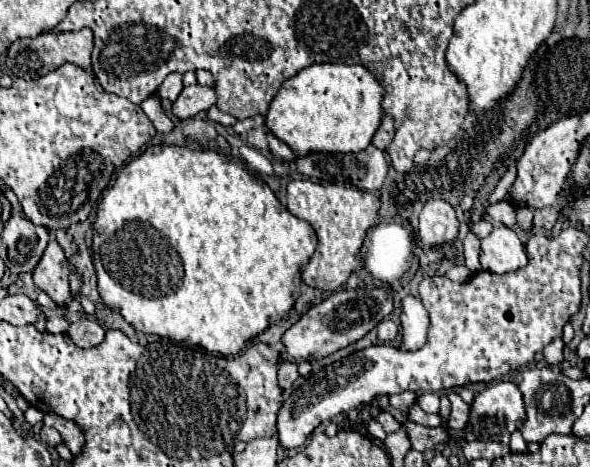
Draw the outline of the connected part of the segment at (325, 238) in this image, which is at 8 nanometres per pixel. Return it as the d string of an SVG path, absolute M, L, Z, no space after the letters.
M289 181L287 185L287 209L307 221L315 233L317 233L317 251L313 255L313 259L309 259L309 263L303 269L303 281L313 287L313 289L323 289L323 291L337 291L339 287L345 285L347 277L355 271L361 269L363 261L359 255L359 249L363 245L363 239L367 235L369 227L373 227L379 221L379 199L377 195L369 193L369 191L361 191L357 187L339 187L339 185L319 185L319 183L311 183L311 181Z

